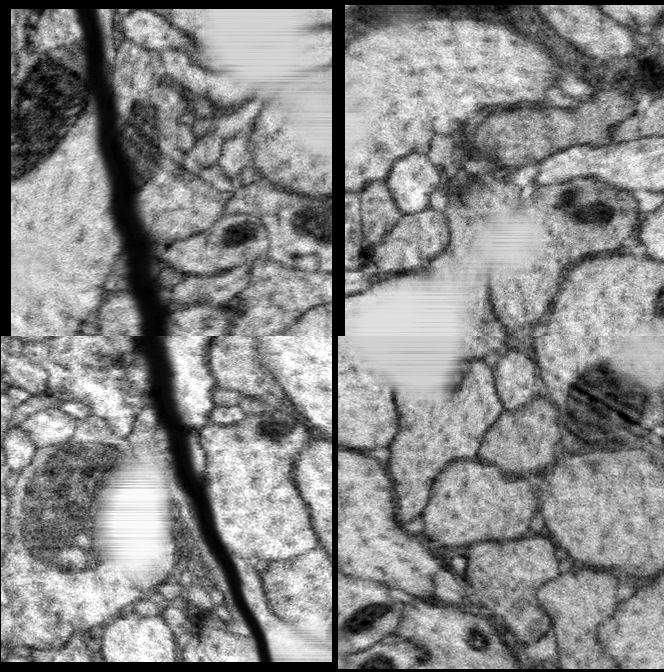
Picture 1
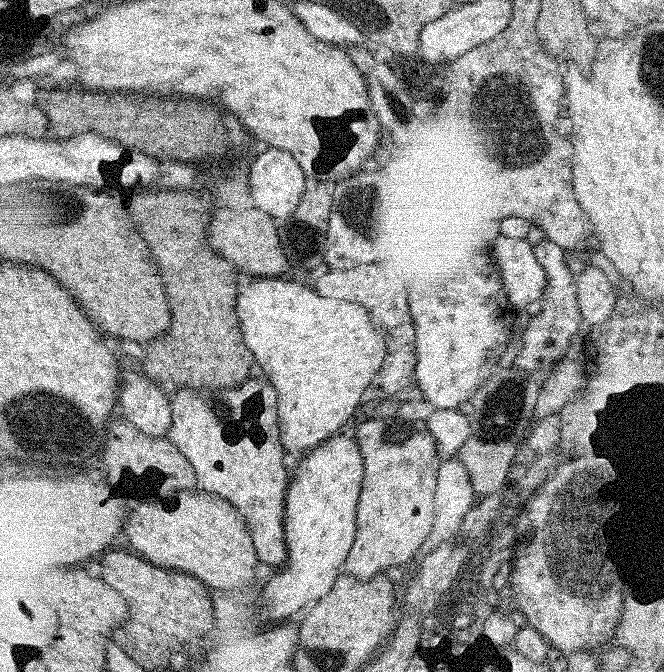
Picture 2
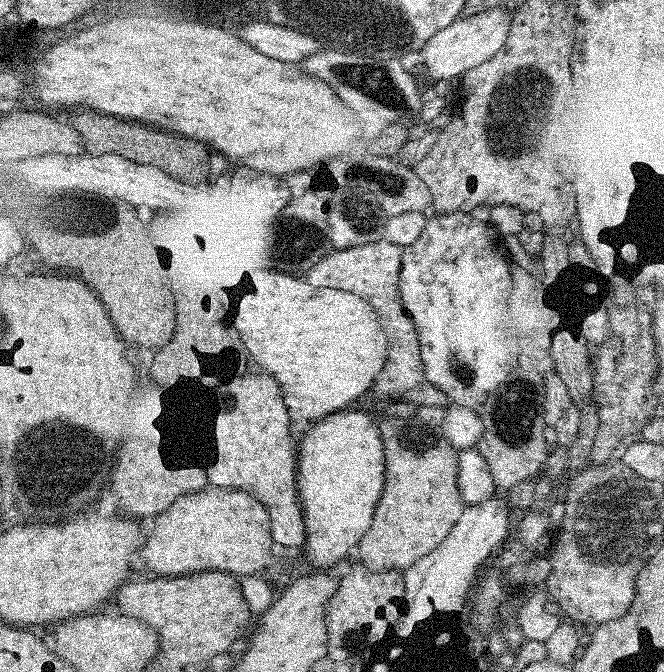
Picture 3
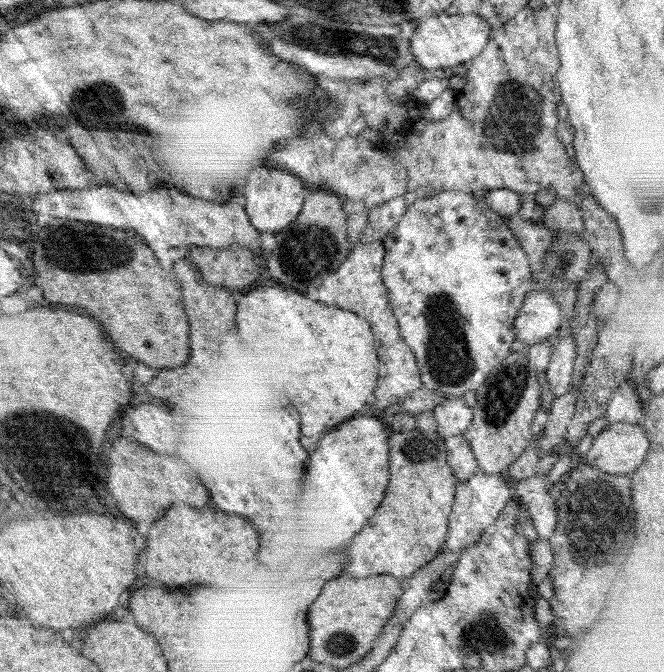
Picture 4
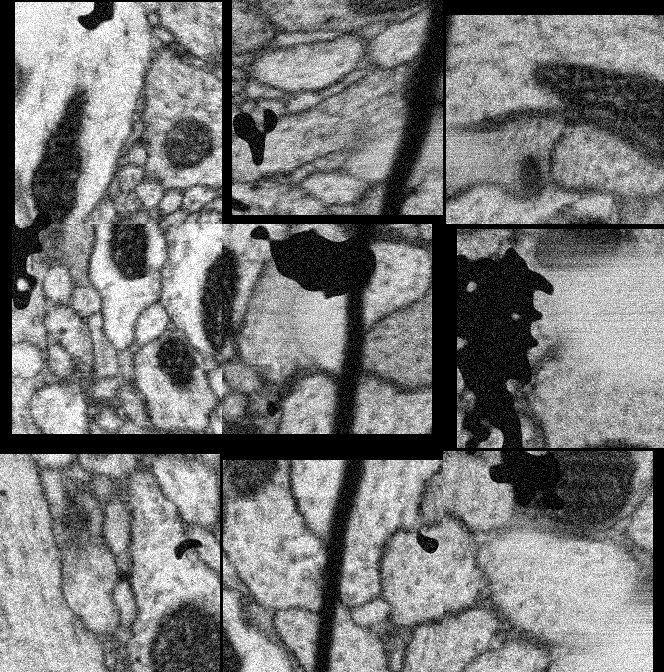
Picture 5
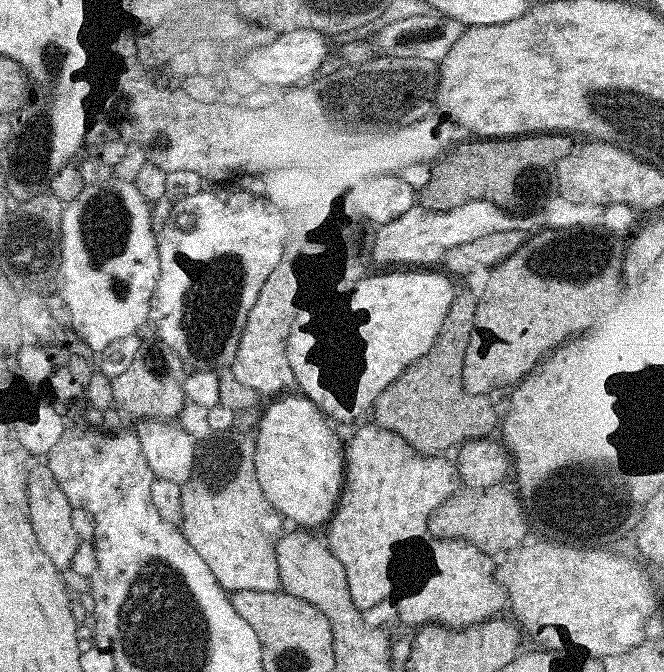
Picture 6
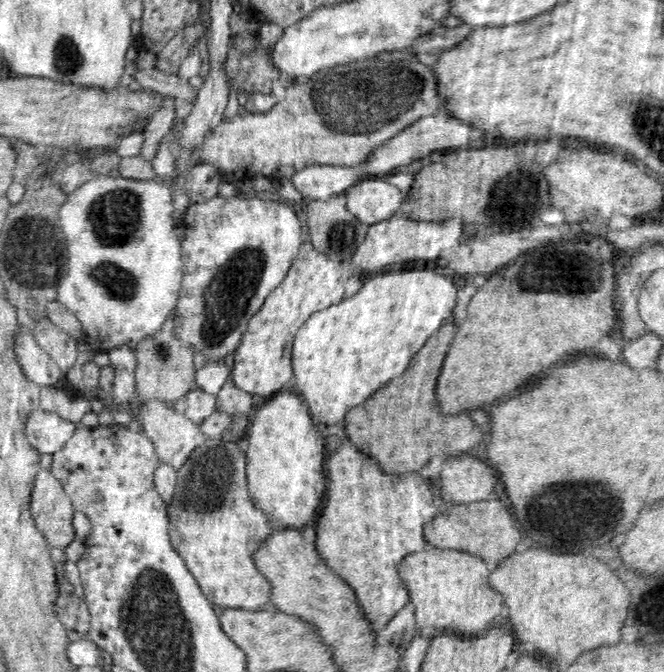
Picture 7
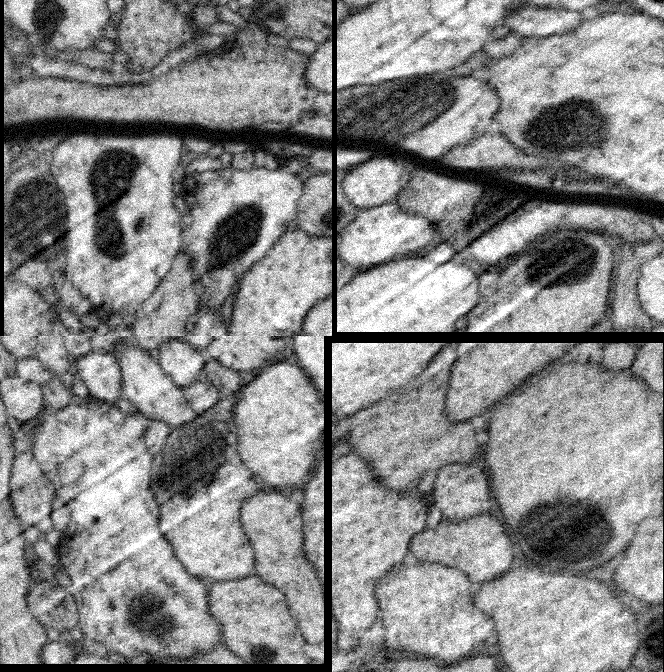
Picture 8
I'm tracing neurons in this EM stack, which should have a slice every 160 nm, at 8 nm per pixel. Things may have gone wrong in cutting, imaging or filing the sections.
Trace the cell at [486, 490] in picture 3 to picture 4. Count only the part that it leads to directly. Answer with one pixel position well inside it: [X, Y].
[463, 466]

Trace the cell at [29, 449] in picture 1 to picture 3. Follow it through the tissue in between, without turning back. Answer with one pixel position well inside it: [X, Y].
[663, 431]

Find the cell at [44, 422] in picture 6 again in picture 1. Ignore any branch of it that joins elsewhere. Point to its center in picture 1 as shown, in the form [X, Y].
[50, 427]

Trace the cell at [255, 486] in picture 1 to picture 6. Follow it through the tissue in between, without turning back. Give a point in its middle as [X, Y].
[229, 522]

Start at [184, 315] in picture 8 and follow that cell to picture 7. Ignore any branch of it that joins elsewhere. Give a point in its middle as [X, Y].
[165, 372]

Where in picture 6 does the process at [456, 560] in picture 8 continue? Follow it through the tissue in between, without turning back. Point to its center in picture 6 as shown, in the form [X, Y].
[491, 517]

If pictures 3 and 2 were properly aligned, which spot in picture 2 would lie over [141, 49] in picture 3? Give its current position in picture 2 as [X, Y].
[148, 24]

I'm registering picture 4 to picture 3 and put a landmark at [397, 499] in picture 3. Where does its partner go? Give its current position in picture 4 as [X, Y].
[386, 506]

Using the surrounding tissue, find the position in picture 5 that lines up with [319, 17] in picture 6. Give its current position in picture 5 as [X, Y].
[389, 3]

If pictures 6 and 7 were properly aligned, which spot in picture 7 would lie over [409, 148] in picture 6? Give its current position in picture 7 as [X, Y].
[395, 149]

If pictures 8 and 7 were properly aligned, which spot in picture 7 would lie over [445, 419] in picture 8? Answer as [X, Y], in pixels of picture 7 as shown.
[427, 426]

